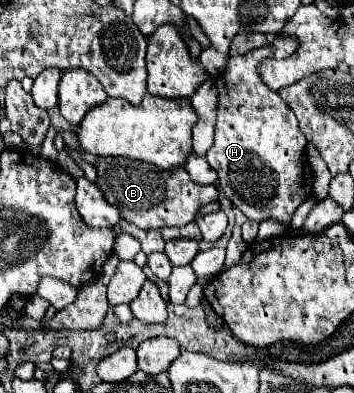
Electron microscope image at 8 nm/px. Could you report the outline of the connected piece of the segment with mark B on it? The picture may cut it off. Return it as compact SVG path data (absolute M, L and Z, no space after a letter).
M104 156L96 162L96 186L102 190L108 204L114 204L120 210L120 216L136 224L142 230L158 230L164 226L186 226L194 220L196 210L202 204L216 202L216 186L200 186L192 182L184 166L174 170L160 170L148 162L130 160L130 158L112 158Z

